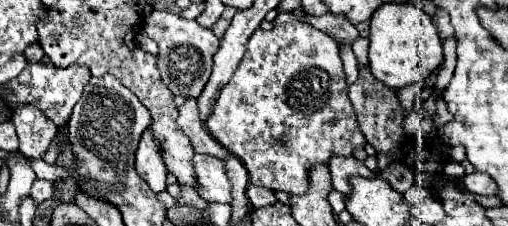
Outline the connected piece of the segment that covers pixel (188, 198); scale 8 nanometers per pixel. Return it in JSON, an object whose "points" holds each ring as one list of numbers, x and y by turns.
{"points":[[182,186,182,198,178,202,180,204,190,204,194,208,206,208,208,206,208,202,200,200,200,196,192,188,186,188,186,186]]}

